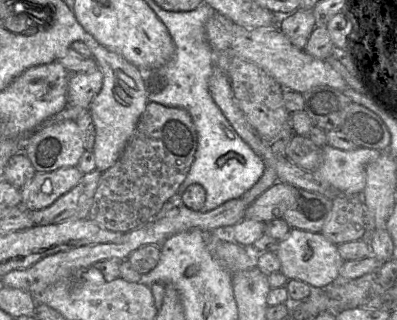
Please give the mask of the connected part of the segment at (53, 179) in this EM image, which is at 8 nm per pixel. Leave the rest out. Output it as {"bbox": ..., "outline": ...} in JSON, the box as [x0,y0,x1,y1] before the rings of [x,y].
{"bbox":[20,166,84,210],"outline":[[[77,166],[63,167],[49,172],[36,172],[20,189],[21,206],[28,210],[46,208],[74,188],[83,175],[84,173]]]}

